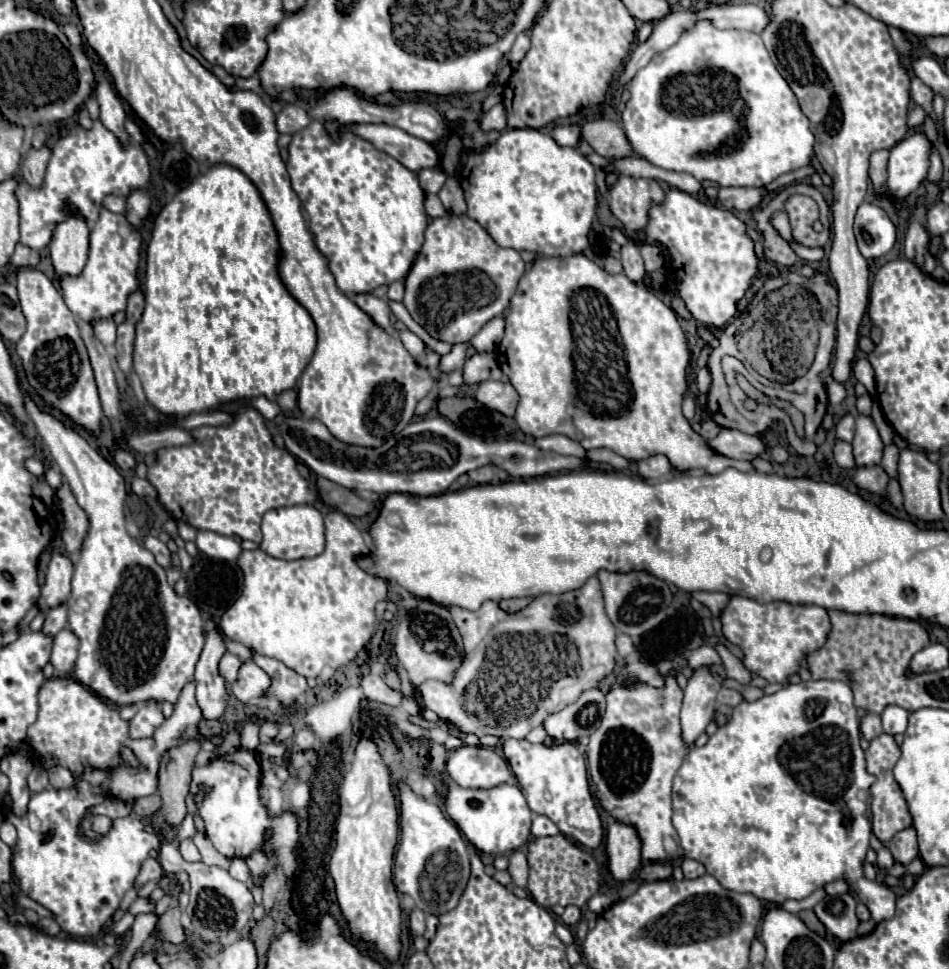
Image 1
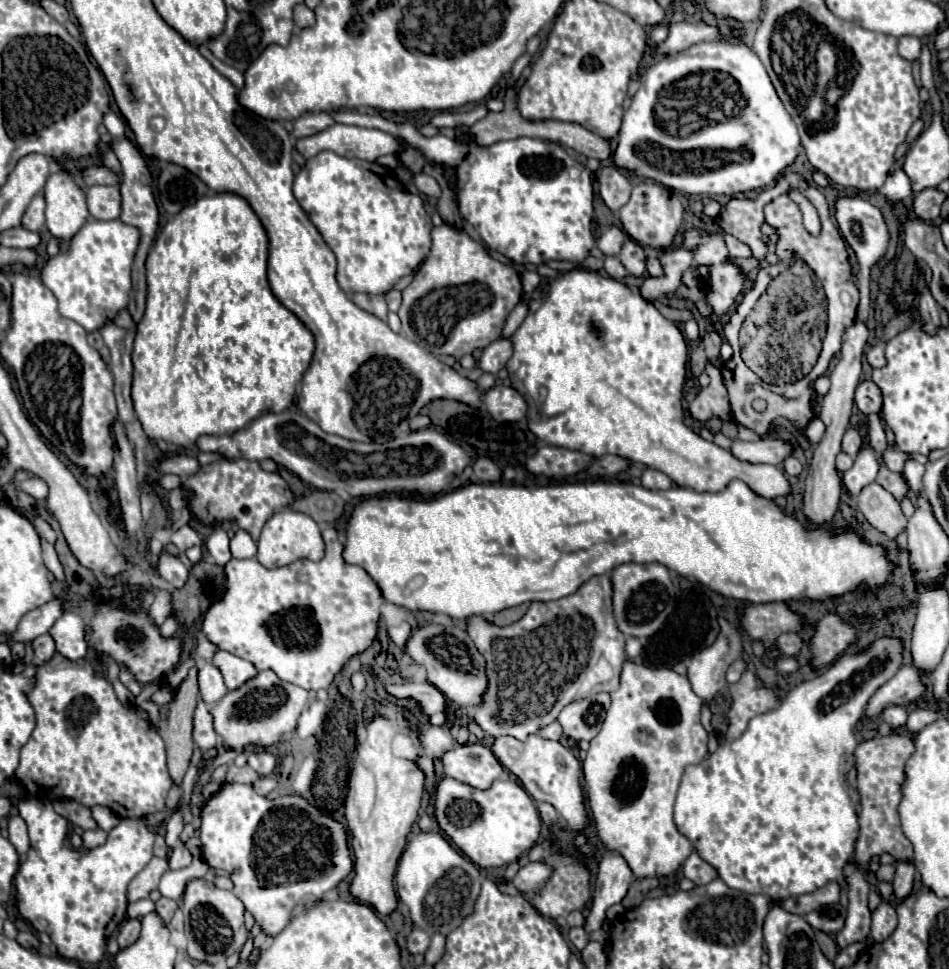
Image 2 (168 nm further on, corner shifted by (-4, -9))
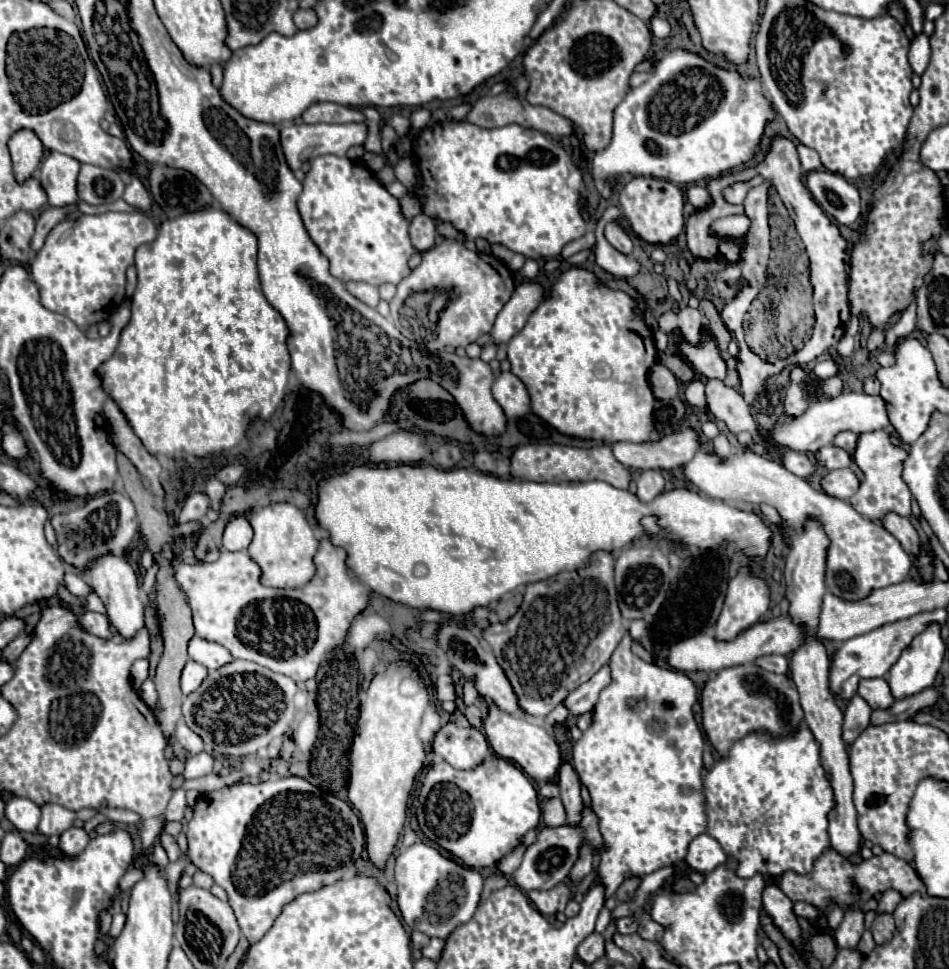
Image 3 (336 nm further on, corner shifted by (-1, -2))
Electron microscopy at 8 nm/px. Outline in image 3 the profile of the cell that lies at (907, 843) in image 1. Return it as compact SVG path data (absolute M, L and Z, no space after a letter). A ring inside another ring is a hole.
M887 889L887 891L883 893L883 897L879 899L879 911L893 913L895 907L897 907L897 903L899 903L901 899L903 899L903 895L901 895L899 891L895 891L895 889Z

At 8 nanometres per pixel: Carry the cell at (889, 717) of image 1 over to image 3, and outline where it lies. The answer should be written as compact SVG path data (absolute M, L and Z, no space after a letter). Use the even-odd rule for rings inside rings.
M883 677L861 681L857 693L869 703L871 709L889 709L895 701L893 695L891 695L889 683Z

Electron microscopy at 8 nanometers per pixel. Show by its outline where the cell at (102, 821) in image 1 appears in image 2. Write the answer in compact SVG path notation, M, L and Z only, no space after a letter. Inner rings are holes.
M96 828L96 830L86 830L84 834L82 834L82 846L86 848L86 850L92 850L92 848L98 848L98 846L102 846L104 842L106 842L106 832L104 830L100 830L100 828Z

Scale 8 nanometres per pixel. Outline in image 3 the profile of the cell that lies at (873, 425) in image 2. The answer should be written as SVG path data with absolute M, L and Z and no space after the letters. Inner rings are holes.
M881 429L881 431L869 431L869 433L859 435L853 461L863 471L865 479L863 479L859 491L851 497L851 505L861 515L879 523L879 519L889 511L899 513L903 517L907 517L911 513L911 491L909 491L907 483L903 481L905 459L907 459L907 451L903 447L895 447L893 443L889 443L887 431Z

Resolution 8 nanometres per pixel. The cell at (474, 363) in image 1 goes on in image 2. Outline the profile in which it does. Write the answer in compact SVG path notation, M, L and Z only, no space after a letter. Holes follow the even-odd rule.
M500 336L488 348L484 348L484 354L482 354L478 366L484 372L498 374L498 370L506 366L506 362L510 360L510 356L512 356L512 342L510 342L510 338Z

